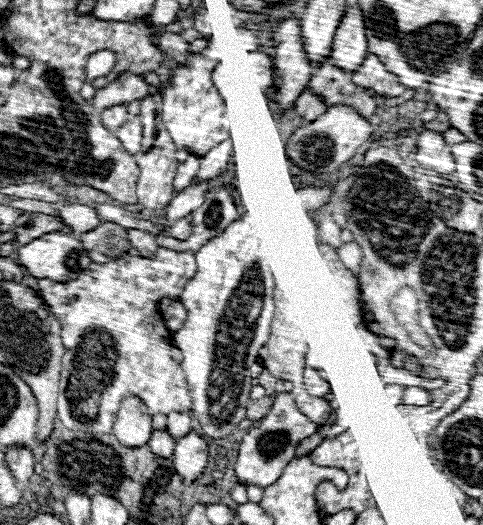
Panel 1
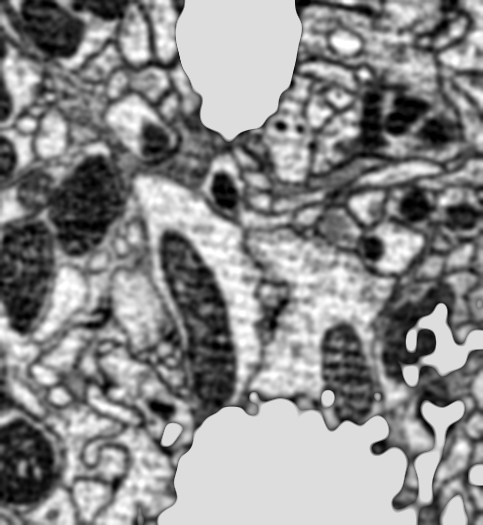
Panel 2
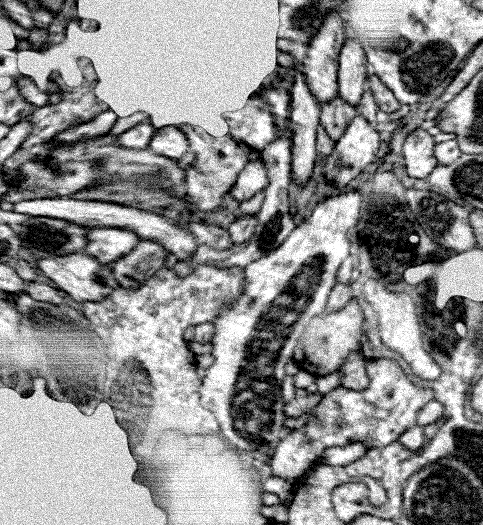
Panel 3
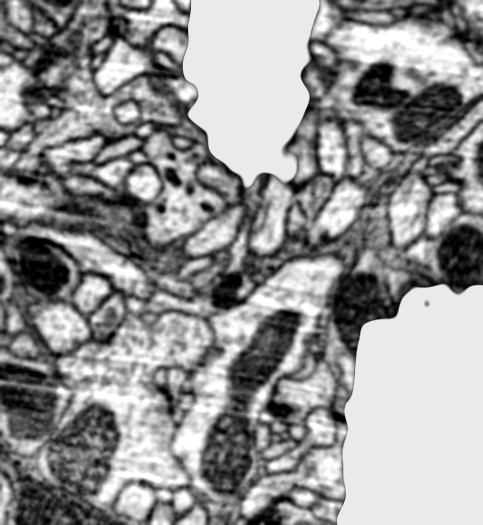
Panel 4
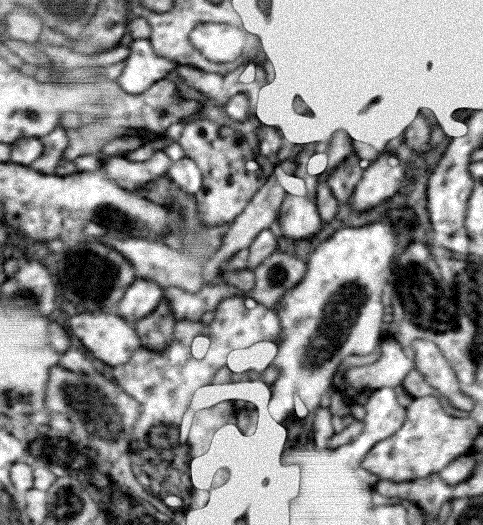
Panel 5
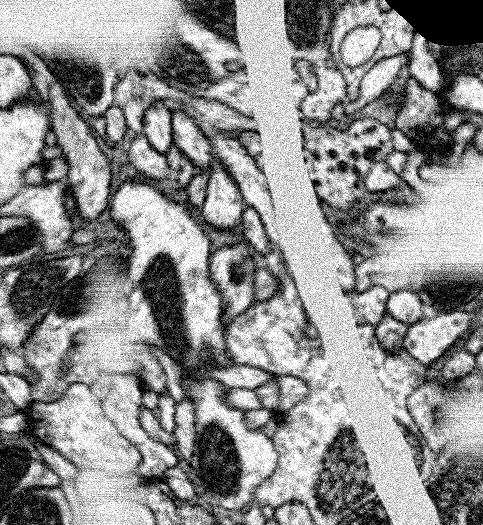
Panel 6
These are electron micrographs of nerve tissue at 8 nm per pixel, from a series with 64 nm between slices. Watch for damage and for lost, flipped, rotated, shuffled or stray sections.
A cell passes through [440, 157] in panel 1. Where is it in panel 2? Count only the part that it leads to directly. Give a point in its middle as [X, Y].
[52, 137]

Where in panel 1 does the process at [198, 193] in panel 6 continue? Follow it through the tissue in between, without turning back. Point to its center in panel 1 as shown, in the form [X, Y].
[310, 106]

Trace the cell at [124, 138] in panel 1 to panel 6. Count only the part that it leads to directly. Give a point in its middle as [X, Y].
[381, 177]

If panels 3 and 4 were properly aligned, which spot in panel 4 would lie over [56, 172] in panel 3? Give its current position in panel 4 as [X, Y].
[54, 190]

